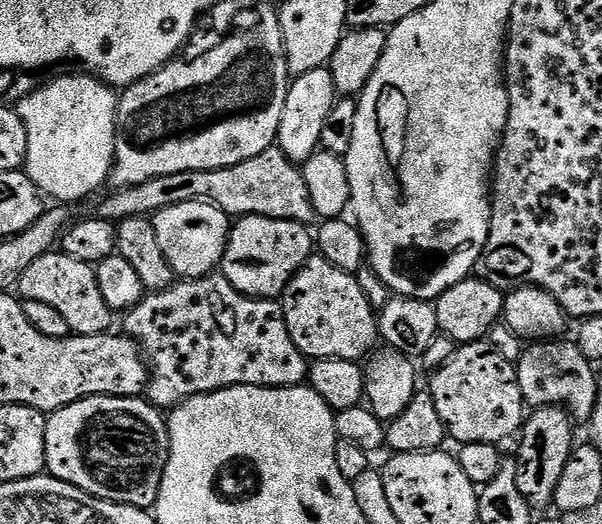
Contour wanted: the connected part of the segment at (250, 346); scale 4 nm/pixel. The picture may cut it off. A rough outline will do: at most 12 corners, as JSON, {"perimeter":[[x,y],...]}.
{"perimeter":[[222,275],[148,293],[123,332],[171,411],[305,384],[283,304]]}

